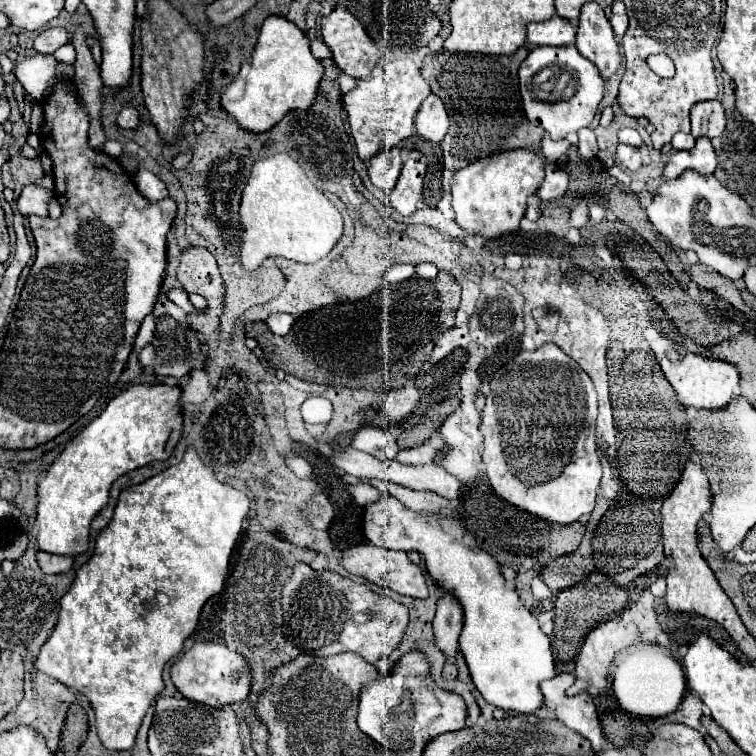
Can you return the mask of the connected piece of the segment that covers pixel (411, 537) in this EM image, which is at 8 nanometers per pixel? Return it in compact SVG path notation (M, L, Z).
M389 492L371 506L365 506L365 536L371 544L393 550L417 550L427 564L429 574L439 586L451 590L463 604L465 624L459 636L471 680L481 696L513 716L535 714L543 706L539 690L541 680L555 676L553 654L539 648L551 648L535 616L523 608L513 588L507 588L499 564L483 552L475 538L451 516L425 516L407 510Z

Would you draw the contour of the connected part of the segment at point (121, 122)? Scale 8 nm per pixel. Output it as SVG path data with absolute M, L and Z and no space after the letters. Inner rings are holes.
M125 104L125 108L117 114L115 122L117 122L119 128L133 130L139 124L139 114L137 114L137 110L131 104Z

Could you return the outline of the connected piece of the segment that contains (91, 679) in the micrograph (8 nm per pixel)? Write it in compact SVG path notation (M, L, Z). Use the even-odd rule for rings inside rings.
M193 446L187 448L187 452L185 452L185 456L183 456L183 460L179 464L159 472L157 476L153 476L153 478L149 478L149 480L145 480L141 484L135 484L135 486L129 486L129 488L121 490L113 520L97 536L97 546L95 546L95 552L93 552L91 560L77 570L77 576L75 576L69 592L61 600L61 612L59 612L59 620L57 620L57 624L53 628L53 634L41 646L41 652L39 652L37 660L35 660L35 668L39 668L43 674L63 682L65 686L69 686L73 690L79 690L81 694L85 694L89 698L89 702L91 702L91 706L95 710L99 738L107 748L127 750L127 748L131 748L135 744L135 736L137 736L137 730L139 730L139 726L143 722L143 716L145 716L147 708L151 706L151 702L165 688L163 678L161 678L163 666L183 650L183 642L193 634L193 630L195 630L195 626L199 622L199 612L201 612L203 604L213 594L219 594L223 590L223 586L225 586L225 578L229 574L231 552L233 552L235 542L237 542L237 538L239 538L239 534L243 530L243 520L249 514L249 504L251 504L251 500L245 496L245 492L217 480L215 472L199 460L199 454L197 454L197 450Z

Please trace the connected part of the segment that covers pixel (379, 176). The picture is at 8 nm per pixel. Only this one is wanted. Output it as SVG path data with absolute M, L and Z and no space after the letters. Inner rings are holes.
M387 148L369 162L369 180L389 194L401 172L401 148Z

